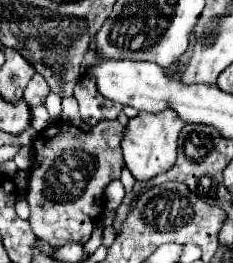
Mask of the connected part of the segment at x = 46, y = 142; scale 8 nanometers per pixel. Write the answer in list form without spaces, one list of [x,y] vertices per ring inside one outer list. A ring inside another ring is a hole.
[[[112,119],[100,121],[88,133],[66,123],[48,125],[38,133],[34,141],[34,167],[26,191],[26,201],[30,205],[28,221],[38,239],[54,247],[62,247],[70,241],[86,243],[90,239],[94,221],[104,209],[104,189],[112,179],[120,177],[124,165],[120,149],[122,131],[124,127]]]

